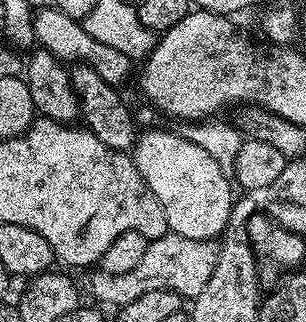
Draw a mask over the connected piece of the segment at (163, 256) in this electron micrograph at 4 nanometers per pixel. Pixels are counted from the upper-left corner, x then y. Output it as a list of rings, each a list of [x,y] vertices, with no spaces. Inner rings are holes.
[[[167,230],[160,238],[150,241],[144,258],[128,274],[108,274],[98,270],[90,280],[90,288],[98,300],[121,306],[148,294],[148,290],[172,290],[183,298],[193,298],[208,286],[212,270],[216,270],[219,245],[208,240],[193,240]]]

